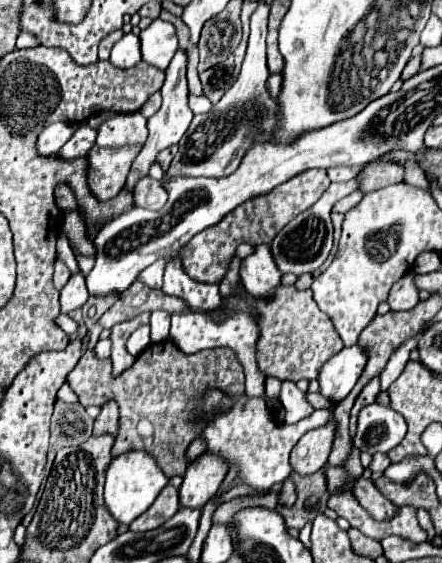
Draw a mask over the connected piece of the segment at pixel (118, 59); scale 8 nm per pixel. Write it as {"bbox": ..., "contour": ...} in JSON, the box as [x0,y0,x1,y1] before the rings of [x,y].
{"bbox":[109,33,141,67],"contour":[[[127,33],[123,35],[121,41],[115,43],[115,47],[111,49],[111,59],[109,59],[115,67],[135,67],[141,61],[141,41],[135,33]]]}

